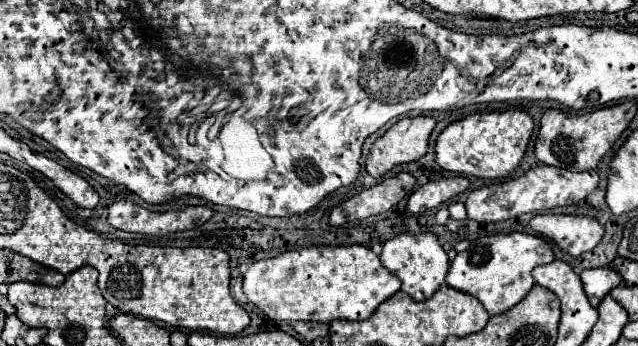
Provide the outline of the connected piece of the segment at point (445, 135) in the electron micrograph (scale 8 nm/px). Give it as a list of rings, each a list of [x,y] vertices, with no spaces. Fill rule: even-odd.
[[[508,109],[494,113],[478,113],[450,123],[436,139],[436,163],[464,177],[502,179],[508,177],[524,157],[528,141],[534,131],[534,121],[526,111]]]

